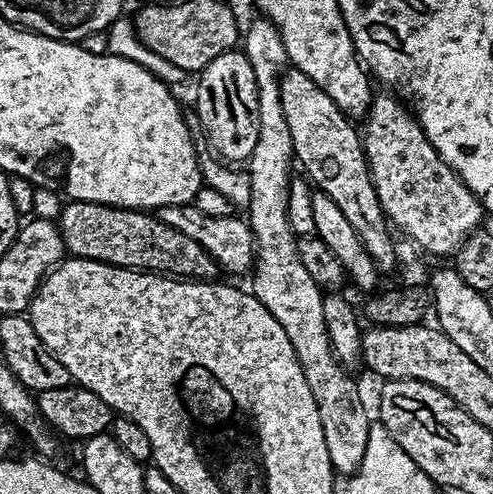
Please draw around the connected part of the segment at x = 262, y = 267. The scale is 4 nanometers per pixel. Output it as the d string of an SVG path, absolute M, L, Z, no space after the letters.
M262 17L256 18L256 23L252 25L251 28L248 29L246 28L245 31L245 43L247 39L247 44L245 44L245 50L247 53L247 56L249 57L249 65L253 65L253 77L257 77L257 113L259 114L259 140L257 141L257 145L253 145L253 153L251 154L251 158L247 160L245 164L245 170L248 175L251 176L251 205L249 208L249 222L251 224L251 231L255 235L255 262L253 264L253 274L250 276L251 279L251 284L249 284L250 290L253 292L254 296L256 299L259 299L261 301L261 305L265 305L265 309L269 309L269 313L273 313L273 317L277 317L277 325L281 325L281 329L285 329L285 337L289 337L289 345L293 345L293 353L297 353L297 361L301 365L301 369L305 373L305 381L309 381L309 390L313 393L313 401L317 401L317 413L321 413L321 430L324 431L325 433L325 449L329 449L329 457L331 458L331 466L334 468L336 472L340 476L346 477L349 475L354 475L355 470L358 469L358 467L361 465L361 457L365 457L365 445L367 444L367 441L369 439L369 429L371 428L372 425L372 420L370 418L367 419L367 407L365 404L363 404L363 395L361 392L359 392L359 387L357 384L354 383L353 380L350 379L349 376L349 371L348 368L342 367L337 360L335 360L335 354L333 353L333 349L331 348L331 342L329 341L329 333L325 329L325 309L323 308L323 296L324 292L321 290L321 288L317 285L317 281L313 281L313 277L309 277L309 272L305 269L305 265L301 265L301 257L299 256L299 244L297 242L297 236L295 234L295 230L291 228L289 225L289 217L287 216L287 190L291 188L291 181L293 178L293 172L291 172L291 163L293 167L293 160L295 159L295 150L293 149L293 137L289 133L289 121L285 121L285 109L281 109L281 93L279 92L279 80L282 79L283 77L283 72L285 68L288 66L288 61L287 61L287 54L285 53L285 45L281 41L281 37L279 36L279 30L272 25L271 22L269 22L268 19L264 19Z

